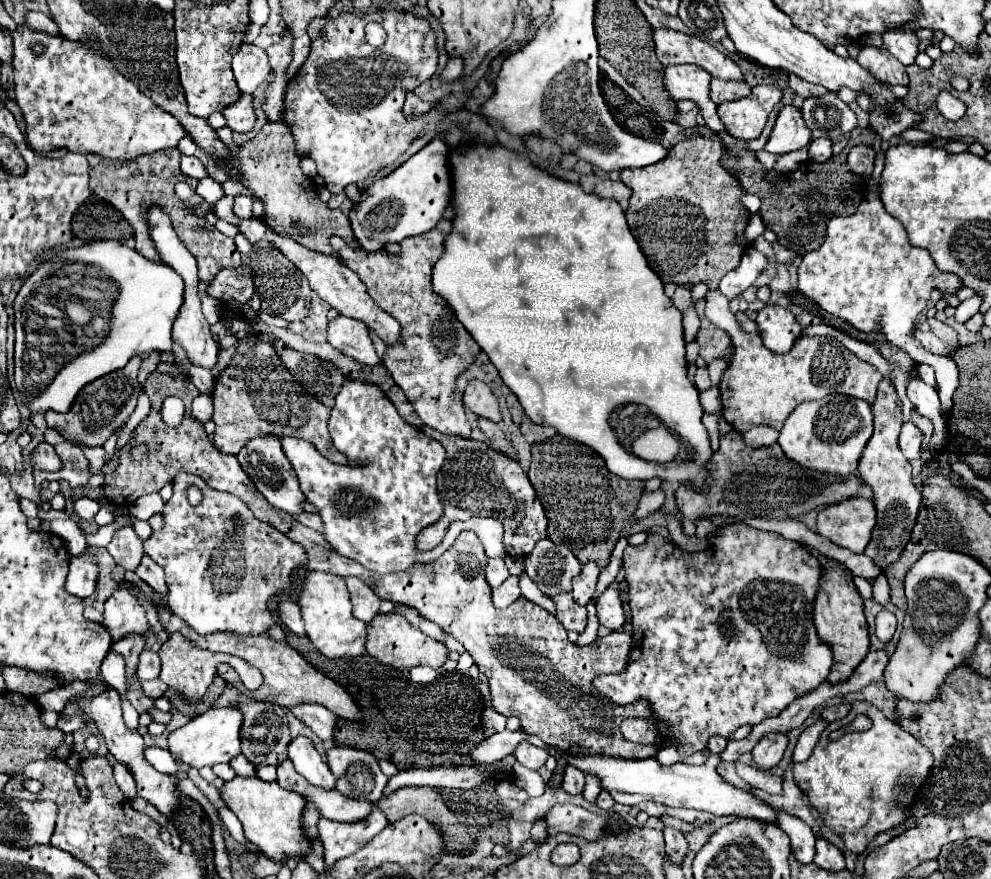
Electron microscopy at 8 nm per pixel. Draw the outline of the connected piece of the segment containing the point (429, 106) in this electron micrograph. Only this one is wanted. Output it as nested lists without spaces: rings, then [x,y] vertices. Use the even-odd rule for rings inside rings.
[[[406,93],[406,103],[404,103],[404,117],[410,119],[410,117],[420,117],[420,115],[426,115],[430,113],[434,107],[438,107],[438,103],[426,103],[422,99],[418,99],[414,93]]]

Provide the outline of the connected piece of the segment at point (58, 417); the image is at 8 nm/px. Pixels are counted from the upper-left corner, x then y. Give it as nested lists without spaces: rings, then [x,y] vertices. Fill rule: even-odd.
[[[132,357],[126,367],[118,369],[114,373],[108,373],[106,377],[100,377],[94,383],[86,385],[78,393],[78,397],[76,397],[70,413],[54,413],[54,411],[48,411],[46,413],[48,427],[56,429],[64,439],[68,439],[68,441],[72,441],[76,445],[82,445],[82,447],[98,447],[98,445],[104,445],[106,439],[114,431],[118,431],[118,429],[122,429],[126,425],[128,417],[132,415],[132,411],[136,407],[136,399],[142,393],[142,387],[140,387],[140,383],[136,379],[140,361],[142,361],[140,357]]]

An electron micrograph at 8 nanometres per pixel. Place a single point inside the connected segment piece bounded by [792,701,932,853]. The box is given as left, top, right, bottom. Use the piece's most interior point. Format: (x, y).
(864, 783)

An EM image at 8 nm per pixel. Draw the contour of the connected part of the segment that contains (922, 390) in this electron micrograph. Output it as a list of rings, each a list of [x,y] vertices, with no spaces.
[[[910,379],[910,383],[908,383],[908,399],[914,403],[914,409],[920,415],[932,419],[932,423],[934,423],[934,435],[932,435],[930,451],[928,451],[928,455],[932,459],[932,457],[936,457],[940,453],[940,449],[942,449],[942,445],[946,441],[946,433],[944,433],[946,431],[946,423],[944,423],[946,417],[944,417],[944,411],[940,407],[938,393],[936,393],[934,387],[926,385],[924,381]]]

